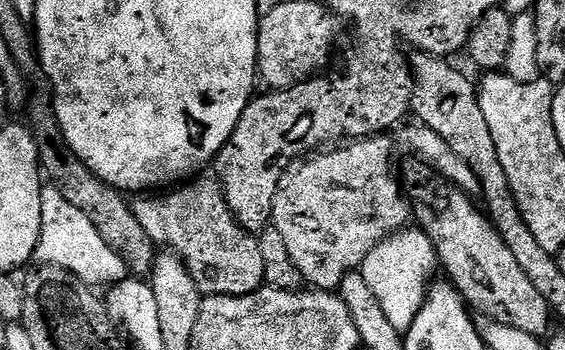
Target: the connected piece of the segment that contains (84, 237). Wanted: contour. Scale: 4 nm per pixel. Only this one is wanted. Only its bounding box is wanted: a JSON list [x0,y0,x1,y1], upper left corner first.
[34,185,130,289]

